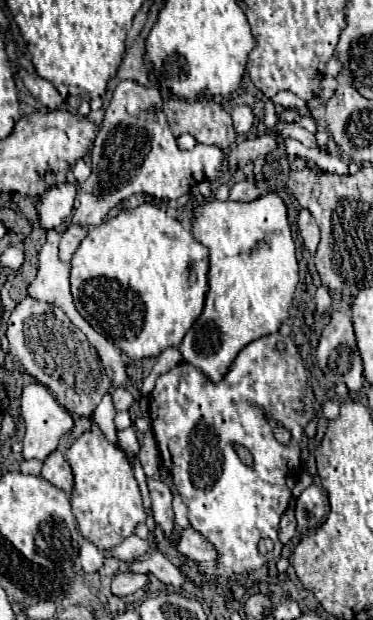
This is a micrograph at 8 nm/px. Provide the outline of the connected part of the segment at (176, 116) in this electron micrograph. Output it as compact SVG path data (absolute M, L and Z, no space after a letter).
M169 97L163 105L169 127L175 137L191 133L199 143L228 148L236 140L230 114L213 99L199 97L195 101Z

